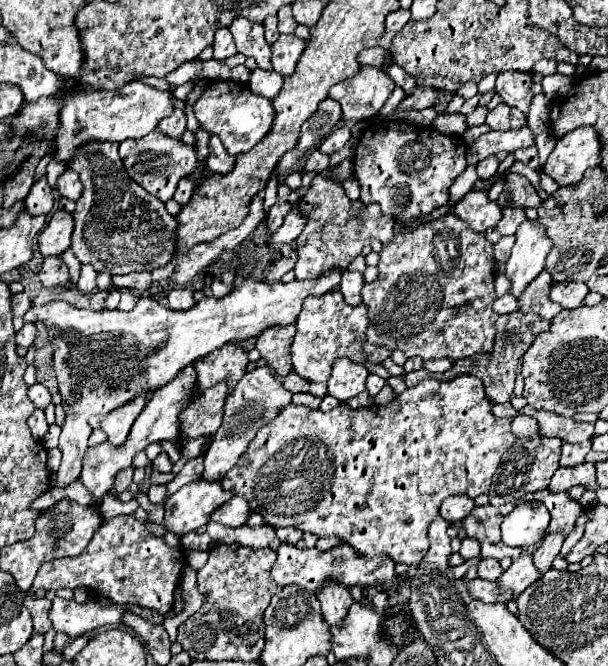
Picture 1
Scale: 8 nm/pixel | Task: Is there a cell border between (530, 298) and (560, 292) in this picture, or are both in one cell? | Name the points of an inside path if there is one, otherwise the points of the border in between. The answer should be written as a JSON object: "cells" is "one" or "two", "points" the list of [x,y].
{"cells":"two","points":[[553,283],[552,287],[550,288],[549,297],[551,298],[551,301],[558,303],[562,307],[562,309]]}

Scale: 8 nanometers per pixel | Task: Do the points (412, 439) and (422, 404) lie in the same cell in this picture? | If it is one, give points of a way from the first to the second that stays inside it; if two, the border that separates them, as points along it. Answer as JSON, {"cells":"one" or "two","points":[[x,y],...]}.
{"cells":"one","points":[[418,431]]}

